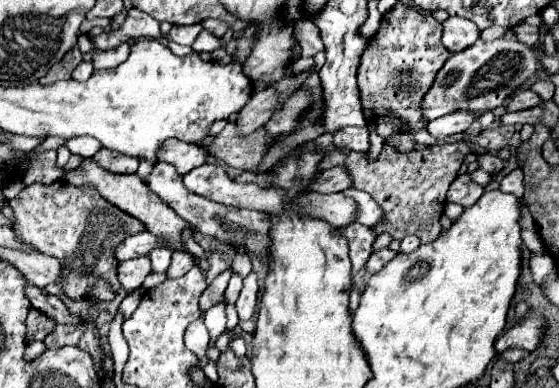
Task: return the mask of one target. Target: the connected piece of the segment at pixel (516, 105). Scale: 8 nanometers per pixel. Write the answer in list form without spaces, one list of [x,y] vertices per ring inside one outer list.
[[[521,90],[521,92],[517,92],[515,96],[511,96],[511,100],[507,102],[507,110],[509,110],[509,112],[527,110],[527,108],[539,106],[541,102],[543,102],[541,96],[537,96],[535,92],[531,92],[531,90]]]

